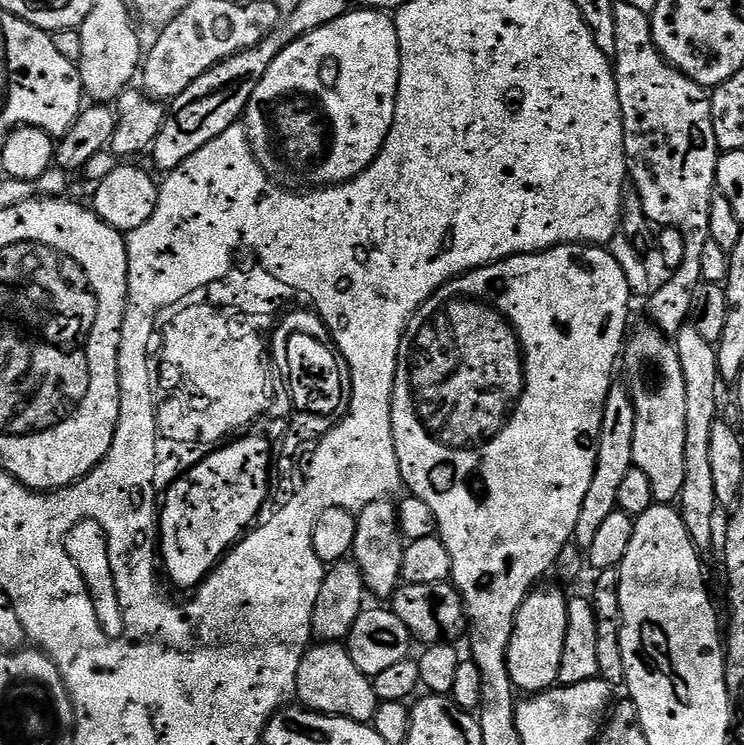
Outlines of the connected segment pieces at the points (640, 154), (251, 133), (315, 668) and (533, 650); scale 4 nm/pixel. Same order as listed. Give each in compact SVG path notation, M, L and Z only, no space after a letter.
M627 2L617 3L614 27L614 71L624 131L624 161L628 163L631 187L632 184L636 187L636 196L640 199L640 208L644 211L645 218L660 228L678 230L686 242L686 258L682 258L682 266L675 269L669 275L672 277L661 288L659 285L646 300L648 316L652 319L649 321L661 332L675 334L689 323L696 290L702 283L702 250L708 241L710 202L716 192L716 163L721 154L714 138L712 102L701 84L694 83L689 76L679 72L657 50L649 13L638 10L638 6L630 6Z
M357 10L347 12L342 18L330 22L313 32L307 32L302 38L298 38L262 74L258 86L254 86L254 94L250 98L247 108L244 110L242 123L248 132L248 141L252 147L252 153L256 155L256 161L262 166L262 170L268 175L269 181L280 186L296 186L292 184L308 184L309 189L319 190L334 184L345 184L347 180L352 180L358 174L365 172L378 158L382 146L392 129L392 123L396 117L396 95L400 85L400 69L402 67L402 57L400 54L400 43L398 42L398 30L395 19L384 10Z
M317 643L309 647L298 666L295 699L312 712L321 712L327 716L341 716L367 724L376 717L376 692L372 680L354 666L347 647L343 643Z
M543 587L533 588L522 602L508 643L508 676L512 680L513 689L520 694L546 692L560 678L562 646L566 646L569 597L564 596L563 587Z

